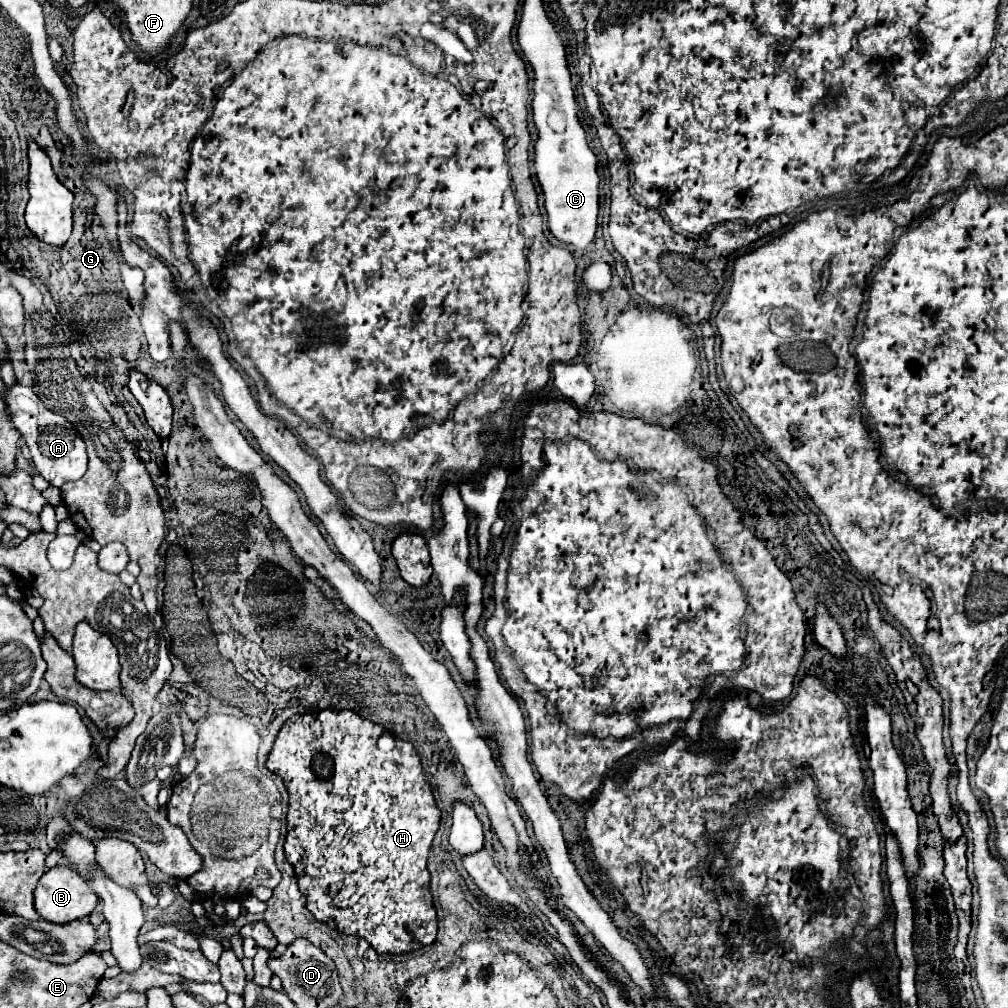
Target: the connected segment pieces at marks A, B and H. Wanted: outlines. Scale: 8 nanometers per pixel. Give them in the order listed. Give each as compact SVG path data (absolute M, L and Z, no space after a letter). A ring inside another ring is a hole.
M19 384L7 392L7 404L9 404L9 410L13 414L15 428L27 440L27 446L31 450L31 460L33 460L37 472L51 486L59 488L65 482L79 480L85 474L85 470L87 470L85 442L83 442L81 434L73 428L73 424L69 424L63 416L47 410L31 388L25 388Z
M55 866L49 872L45 872L41 876L33 896L35 896L35 908L37 908L39 916L51 924L69 924L73 920L89 916L99 900L97 894L91 892L89 884L67 866Z
M327 708L295 714L283 722L267 756L267 768L283 778L289 792L285 856L294 868L299 890L307 898L307 910L319 922L343 934L365 938L379 954L401 954L413 942L405 928L415 932L421 946L433 944L437 936L427 854L441 812L435 806L415 748L405 740L397 740L397 748L385 754L375 746L383 732L383 728L351 710Z

